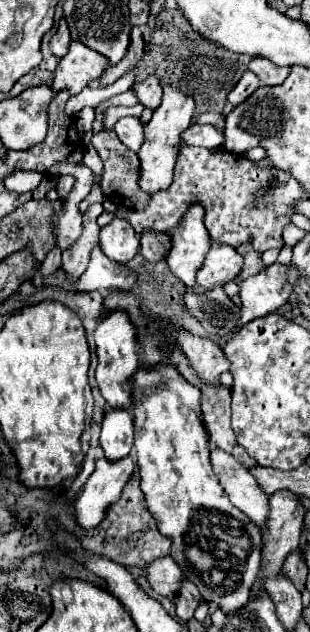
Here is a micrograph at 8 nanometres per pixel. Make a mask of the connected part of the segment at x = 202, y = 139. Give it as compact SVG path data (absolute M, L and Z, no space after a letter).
M190 125L182 133L182 139L186 145L214 149L224 143L224 133L220 129L216 129L214 125Z

